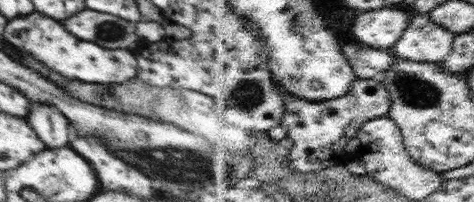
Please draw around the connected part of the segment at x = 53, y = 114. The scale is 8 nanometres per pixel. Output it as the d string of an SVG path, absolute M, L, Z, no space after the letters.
M31 104L26 120L47 148L67 147L73 136L71 121L53 105Z

